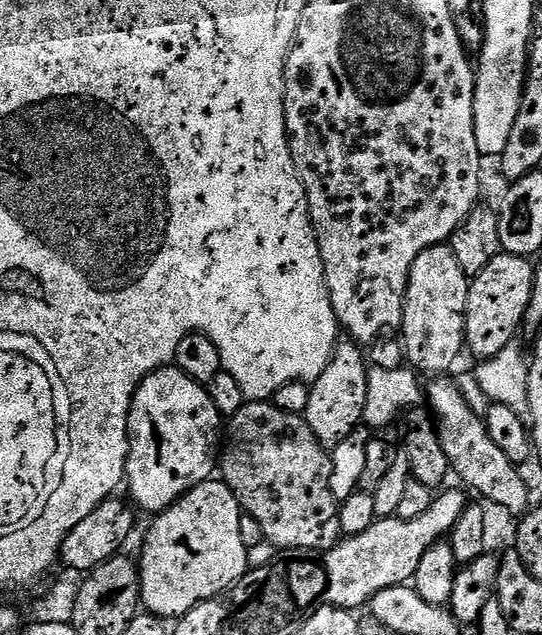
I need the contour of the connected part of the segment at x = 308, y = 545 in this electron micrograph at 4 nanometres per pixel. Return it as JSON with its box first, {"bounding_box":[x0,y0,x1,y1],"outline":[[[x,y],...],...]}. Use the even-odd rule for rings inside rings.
{"bounding_box":[220,401,342,552],"outline":[[[247,401],[247,404],[242,406],[234,416],[230,418],[228,424],[228,436],[230,432],[230,442],[228,448],[223,451],[220,458],[220,476],[223,483],[226,483],[233,496],[241,505],[243,511],[250,515],[260,523],[260,528],[265,534],[265,541],[273,544],[275,549],[294,551],[297,548],[302,548],[306,551],[325,552],[335,547],[342,538],[342,527],[339,524],[339,503],[331,492],[331,476],[332,476],[332,462],[330,452],[323,447],[323,445],[312,433],[311,427],[308,426],[303,415],[292,415],[286,411],[281,411],[271,401]]]}

